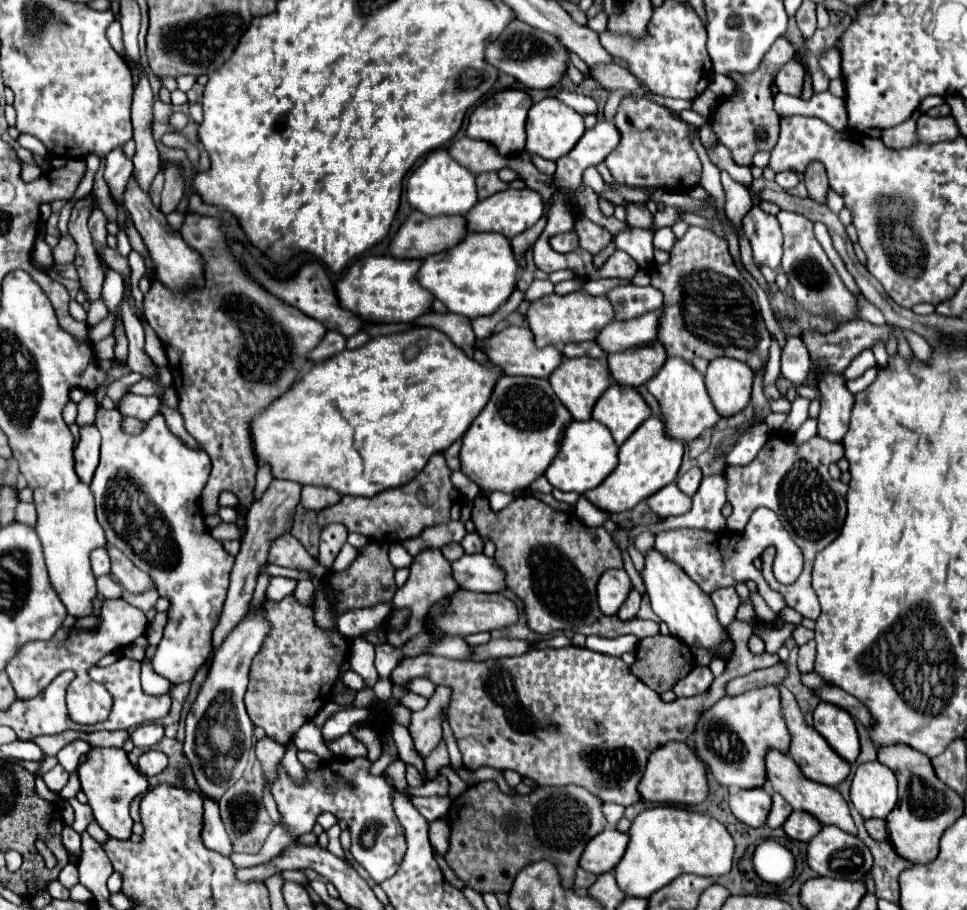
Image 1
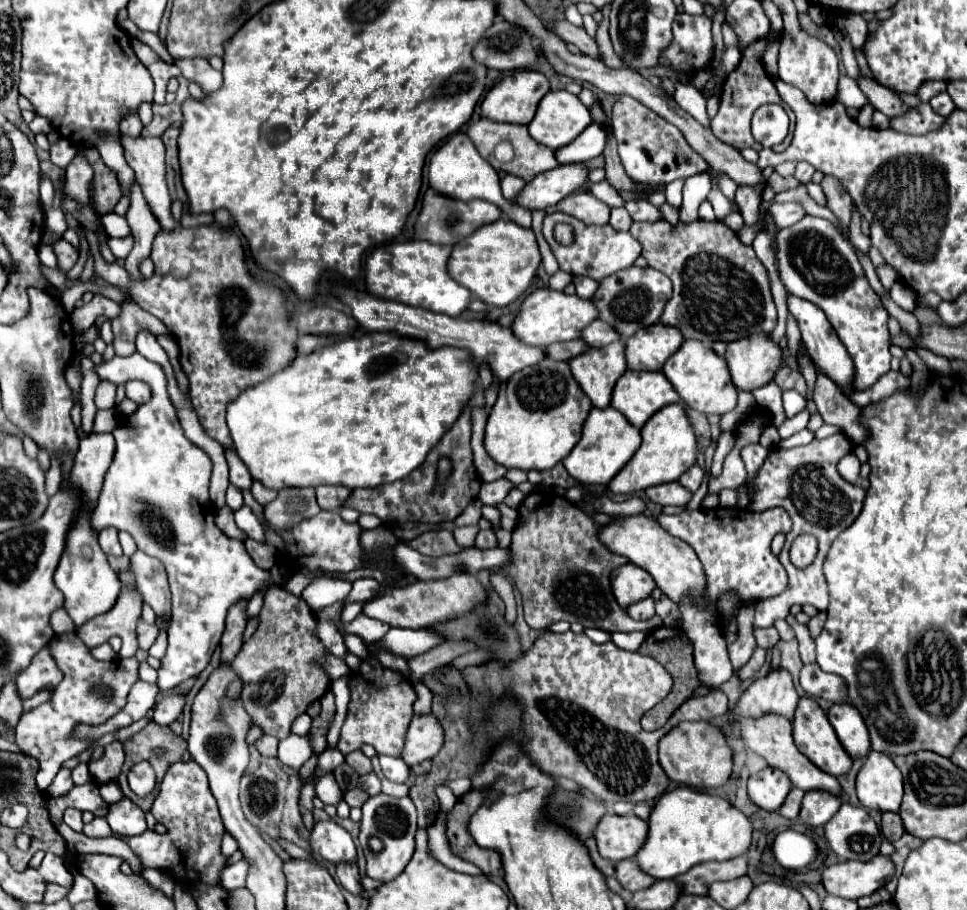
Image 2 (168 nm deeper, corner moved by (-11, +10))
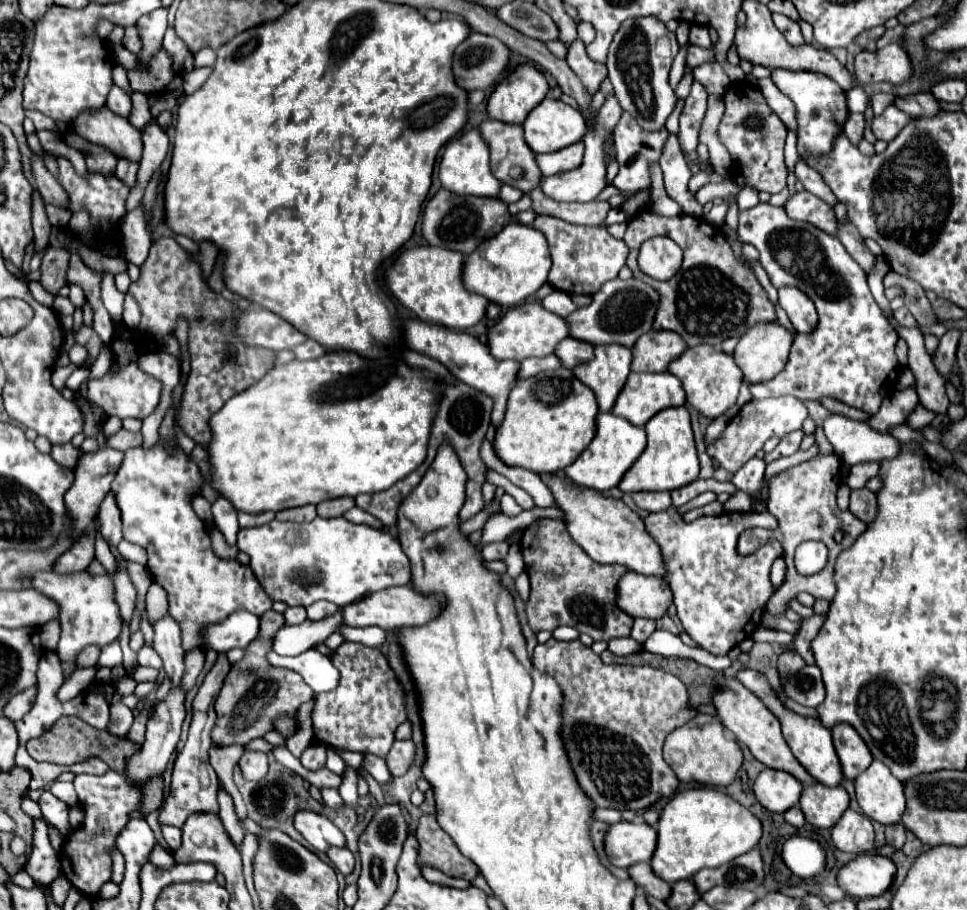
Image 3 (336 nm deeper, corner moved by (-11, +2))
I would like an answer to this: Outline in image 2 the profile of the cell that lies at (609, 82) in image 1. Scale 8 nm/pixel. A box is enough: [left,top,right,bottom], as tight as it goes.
[555,20,601,60]

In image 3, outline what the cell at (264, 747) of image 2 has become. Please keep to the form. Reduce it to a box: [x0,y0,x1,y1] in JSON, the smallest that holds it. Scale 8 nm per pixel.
[239,752,267,780]

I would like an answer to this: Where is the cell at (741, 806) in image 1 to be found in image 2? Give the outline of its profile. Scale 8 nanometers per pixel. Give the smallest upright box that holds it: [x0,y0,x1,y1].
[747,768,791,812]

